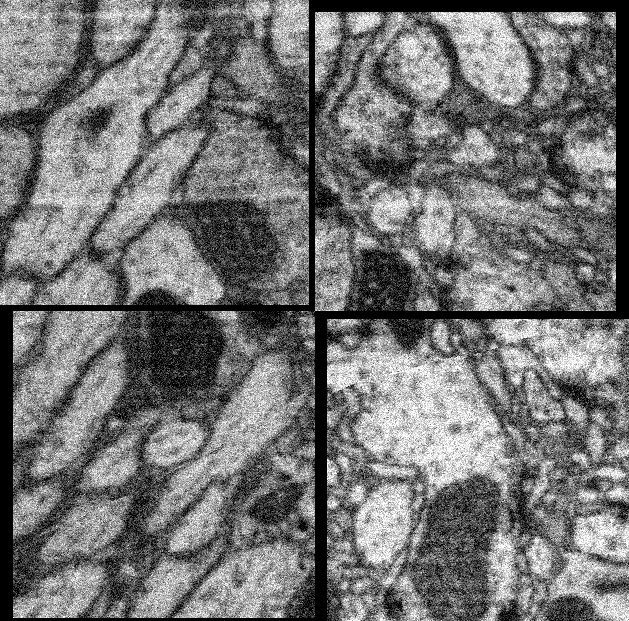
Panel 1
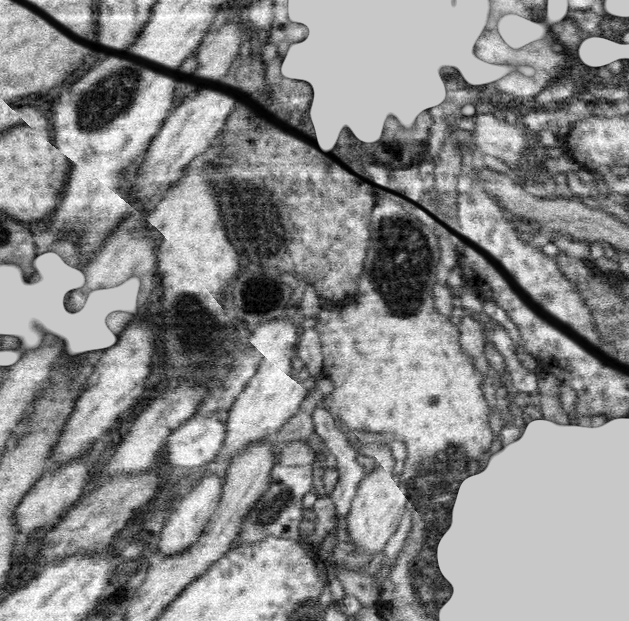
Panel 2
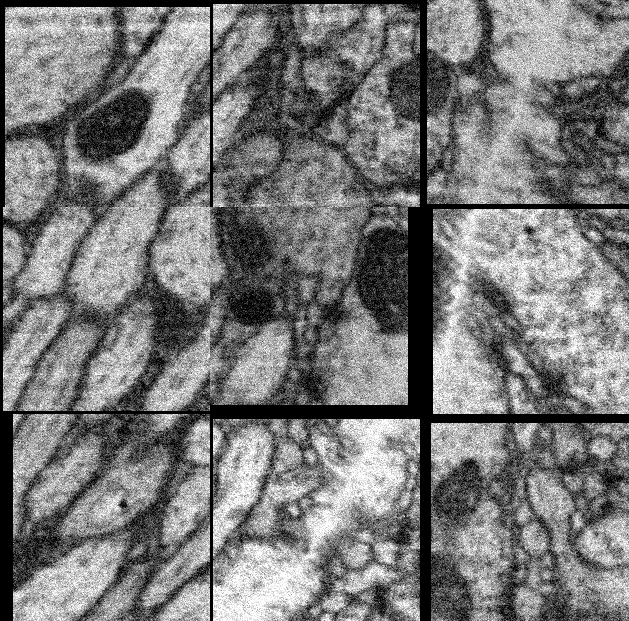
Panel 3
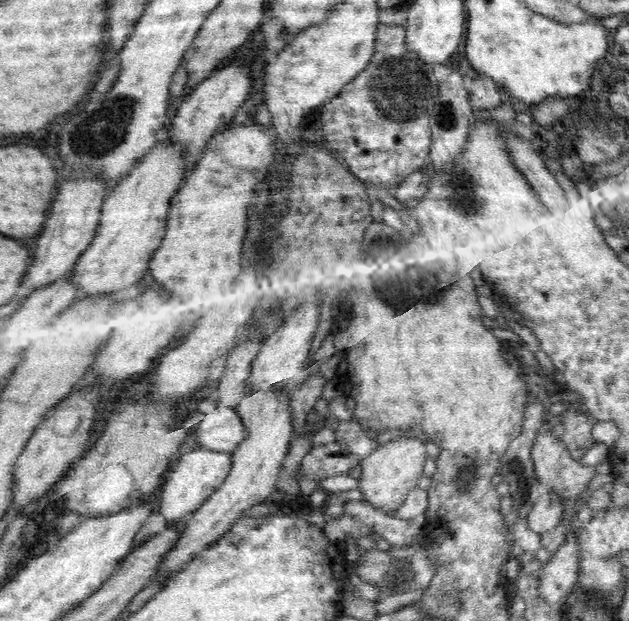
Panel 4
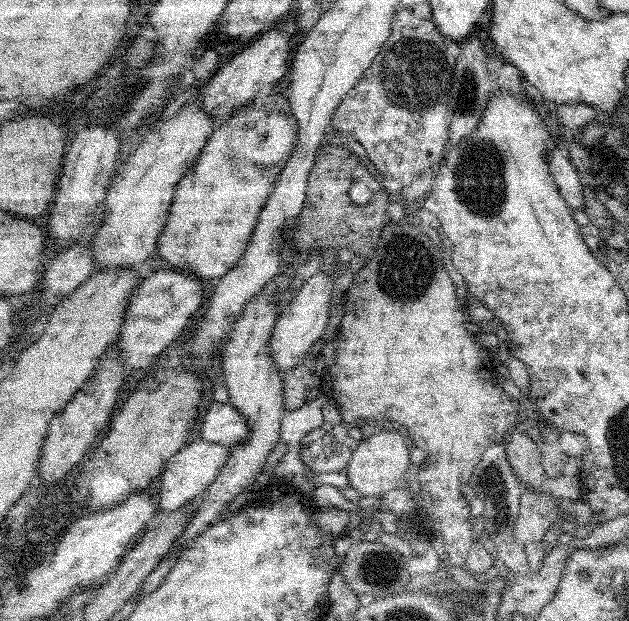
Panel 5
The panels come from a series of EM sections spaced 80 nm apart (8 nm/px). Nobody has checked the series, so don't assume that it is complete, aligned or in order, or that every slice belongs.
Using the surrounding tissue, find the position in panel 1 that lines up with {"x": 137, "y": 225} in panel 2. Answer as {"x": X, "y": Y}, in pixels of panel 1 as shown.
{"x": 106, "y": 224}

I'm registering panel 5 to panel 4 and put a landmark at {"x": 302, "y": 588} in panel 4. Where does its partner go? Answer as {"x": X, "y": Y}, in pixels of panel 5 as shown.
{"x": 287, "y": 585}

